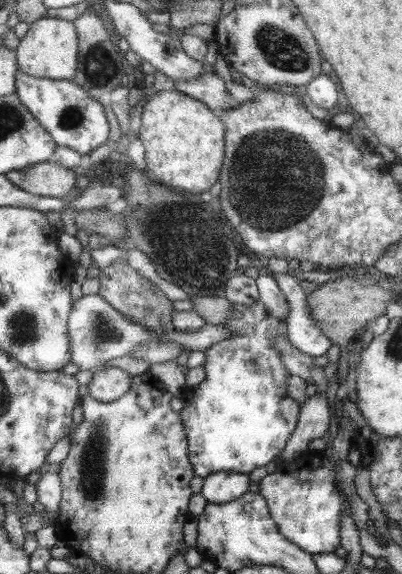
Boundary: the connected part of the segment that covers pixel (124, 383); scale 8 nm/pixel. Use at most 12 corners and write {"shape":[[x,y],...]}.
{"shape":[[119,368],[91,372],[88,396],[113,402],[128,392],[131,376]]}

